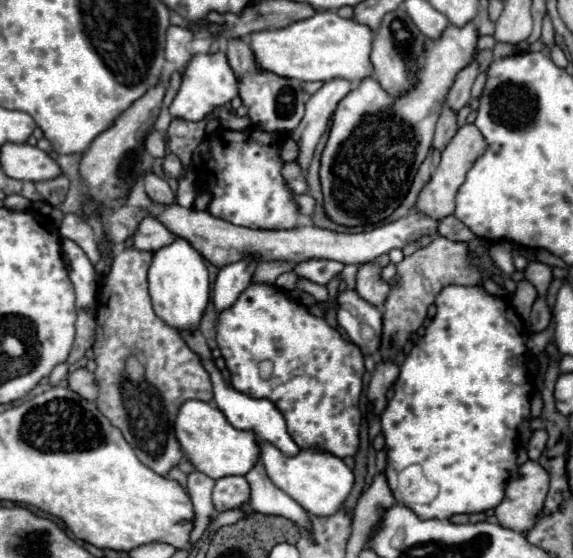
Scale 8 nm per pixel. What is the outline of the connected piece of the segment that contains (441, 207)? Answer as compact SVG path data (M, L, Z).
M464 124L456 136L450 140L450 144L444 148L442 152L442 160L436 168L436 172L432 174L432 178L424 184L418 200L416 200L416 208L418 212L430 216L430 218L444 218L448 214L454 214L454 200L456 200L456 192L458 188L462 186L464 178L466 178L466 172L472 168L474 160L480 156L480 152L484 152L486 144L484 144L484 138L480 136L478 128L474 124Z

